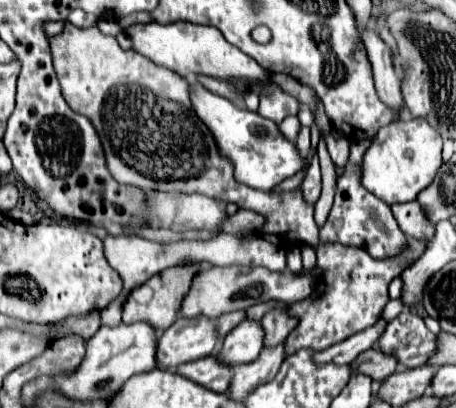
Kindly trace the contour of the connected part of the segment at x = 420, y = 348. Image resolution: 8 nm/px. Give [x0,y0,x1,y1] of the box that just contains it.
[377,309,437,369]

